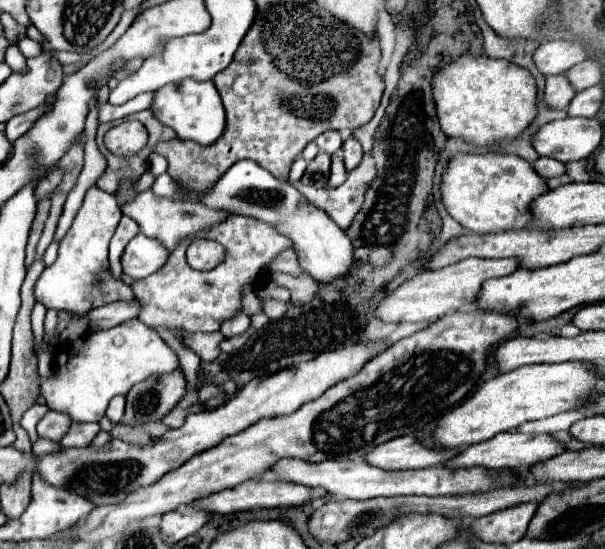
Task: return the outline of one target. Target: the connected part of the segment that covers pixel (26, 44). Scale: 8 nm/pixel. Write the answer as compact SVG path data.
M26 36L26 38L22 38L22 40L18 42L18 48L22 50L22 54L24 54L26 58L32 58L32 56L40 54L40 44L38 44L38 42L34 42L34 40L30 40L28 36Z

